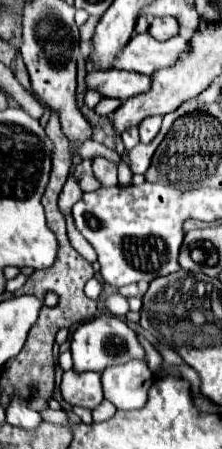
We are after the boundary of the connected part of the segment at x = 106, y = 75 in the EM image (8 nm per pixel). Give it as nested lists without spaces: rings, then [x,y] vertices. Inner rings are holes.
[[[117,68],[99,70],[87,74],[87,88],[93,88],[107,98],[127,100],[131,96],[147,92],[151,88],[151,76]]]

